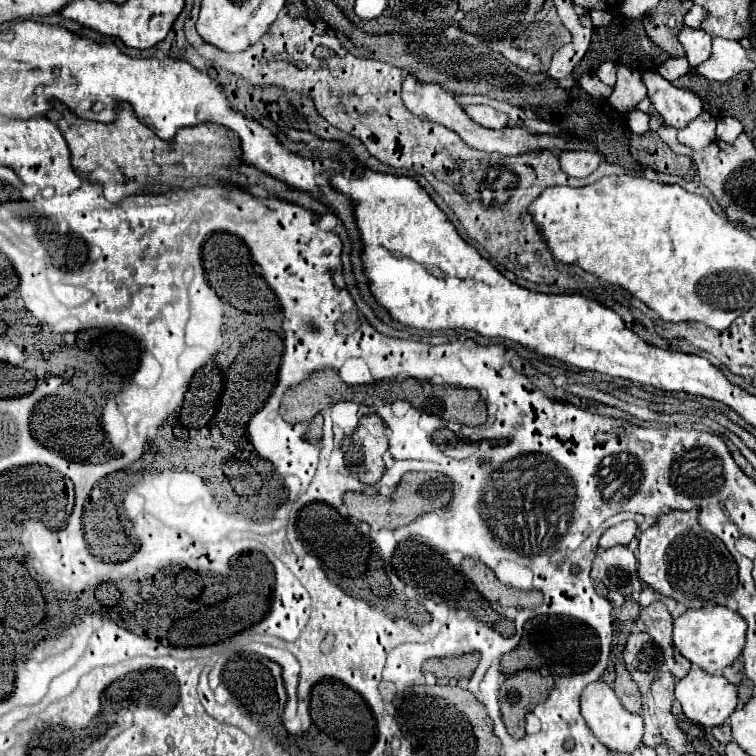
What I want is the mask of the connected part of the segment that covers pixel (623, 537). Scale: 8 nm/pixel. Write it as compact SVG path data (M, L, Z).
M621 521L621 523L609 527L601 535L599 547L601 549L609 549L613 545L627 545L635 535L637 535L637 523L635 521Z

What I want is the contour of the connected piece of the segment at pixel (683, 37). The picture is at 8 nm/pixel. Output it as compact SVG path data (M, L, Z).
M685 27L681 31L679 41L681 41L683 49L685 49L685 55L687 55L691 67L695 67L695 65L709 59L709 55L711 55L711 39L713 37L709 33L705 33L705 31L701 31L701 29Z

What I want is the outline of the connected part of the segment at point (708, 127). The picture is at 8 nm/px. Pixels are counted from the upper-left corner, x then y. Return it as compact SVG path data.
M701 113L685 129L679 129L679 141L693 151L705 149L711 141L715 141L715 119L709 113Z

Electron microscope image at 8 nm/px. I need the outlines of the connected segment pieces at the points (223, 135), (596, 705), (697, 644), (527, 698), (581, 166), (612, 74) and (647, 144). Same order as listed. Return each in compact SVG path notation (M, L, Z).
M57 101L53 103L53 109L63 115L55 121L55 125L63 133L71 149L73 169L83 179L99 183L103 187L105 199L111 203L117 203L127 195L147 193L149 187L157 185L179 189L187 179L195 179L201 183L227 183L219 179L217 169L241 163L237 135L233 135L227 127L215 123L183 127L175 133L171 141L163 141L137 119L129 103L117 103L117 117L111 123L85 121L81 117L75 117Z
M595 681L591 685L585 687L585 691L581 693L581 715L585 719L585 723L589 725L589 729L593 731L593 735L611 751L621 751L621 753L631 753L633 749L637 749L641 745L641 737L643 737L643 719L639 715L633 715L629 711L623 709L623 705L619 703L615 691L603 683L603 681Z
M707 605L703 609L687 609L673 625L673 641L681 655L707 673L721 673L735 661L745 643L747 623L739 613L721 605Z
M517 671L501 685L501 717L511 737L521 739L525 735L525 715L533 707L547 699L553 687L551 677L543 677L539 671Z
M561 151L559 165L571 177L587 177L591 175L601 161L597 151Z
M605 61L599 66L595 73L603 83L614 87L616 83L616 65L611 61Z
M647 131L645 135L633 135L631 137L631 155L635 161L659 171L659 173L671 173L691 179L695 177L695 165L689 157L675 155L653 131Z

